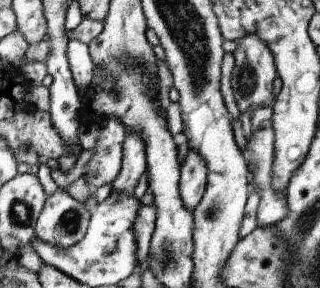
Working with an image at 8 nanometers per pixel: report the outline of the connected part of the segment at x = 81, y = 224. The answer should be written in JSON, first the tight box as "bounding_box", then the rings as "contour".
{"bounding_box":[38,188,91,249],"contour":[[[58,188],[38,221],[38,239],[63,249],[76,246],[88,234],[91,214],[83,202]]]}

